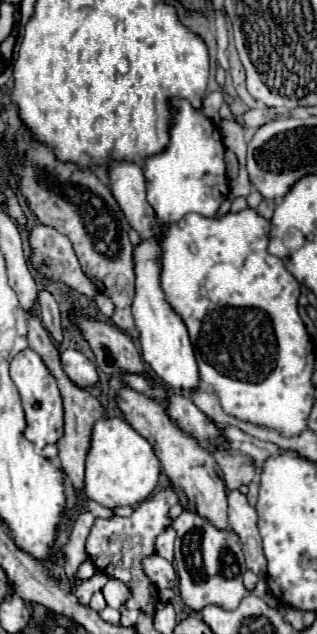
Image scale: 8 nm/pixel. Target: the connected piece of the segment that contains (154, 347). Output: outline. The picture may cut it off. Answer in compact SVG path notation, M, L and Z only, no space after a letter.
M157 239L145 241L135 249L135 301L133 301L133 317L139 329L139 343L143 351L143 359L149 363L149 369L161 379L165 385L177 391L195 391L199 389L199 369L193 353L193 345L189 341L189 333L181 317L169 307L159 283L161 265L159 265L159 245Z

